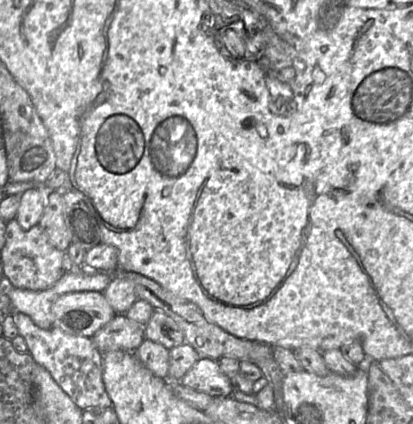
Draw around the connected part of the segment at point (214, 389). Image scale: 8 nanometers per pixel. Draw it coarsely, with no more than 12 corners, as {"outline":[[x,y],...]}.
{"outline":[[200,357],[179,382],[212,397],[235,391],[218,360]]}

